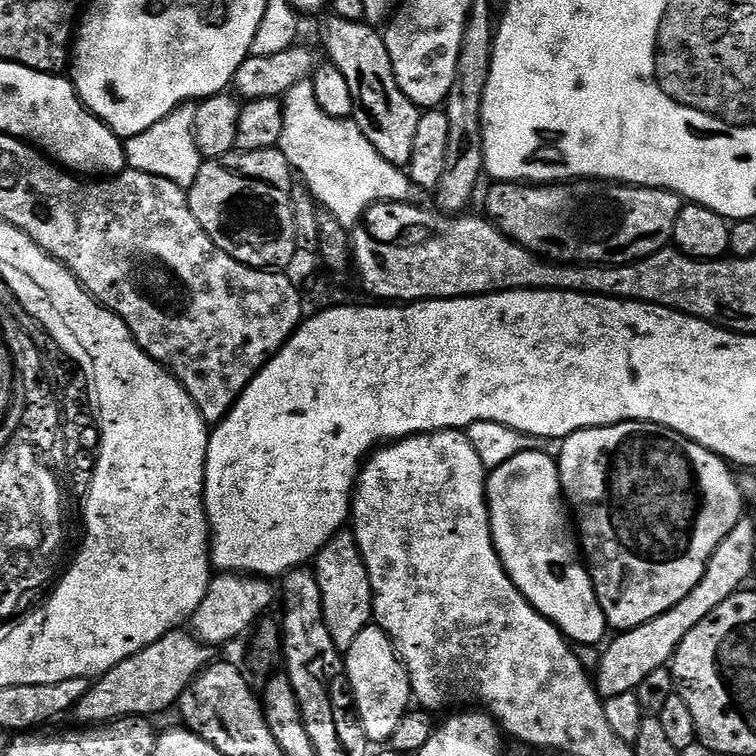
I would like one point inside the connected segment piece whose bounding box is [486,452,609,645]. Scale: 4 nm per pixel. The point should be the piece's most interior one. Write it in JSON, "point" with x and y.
{"point":[536,540]}

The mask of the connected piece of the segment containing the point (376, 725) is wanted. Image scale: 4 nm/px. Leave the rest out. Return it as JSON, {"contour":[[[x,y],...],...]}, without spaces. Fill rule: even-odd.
{"contour":[[[366,627],[348,647],[344,664],[348,668],[348,684],[352,688],[352,699],[356,702],[360,724],[373,745],[383,745],[394,734],[398,722],[402,722],[413,699],[412,683],[408,681],[408,671],[397,653],[396,645],[382,629]]]}

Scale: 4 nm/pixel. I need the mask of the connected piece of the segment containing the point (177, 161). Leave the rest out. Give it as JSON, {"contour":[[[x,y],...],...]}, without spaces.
{"contour":[[[195,103],[179,104],[170,114],[166,114],[166,118],[162,118],[162,122],[154,122],[150,130],[127,137],[123,141],[127,167],[133,172],[166,178],[185,190],[192,188],[202,163],[198,142],[194,138],[194,122],[197,118],[198,107]]]}

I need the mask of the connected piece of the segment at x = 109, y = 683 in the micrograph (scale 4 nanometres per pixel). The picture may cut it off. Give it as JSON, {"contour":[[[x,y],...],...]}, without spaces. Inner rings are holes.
{"contour":[[[188,630],[168,632],[158,642],[138,650],[130,658],[118,662],[105,676],[89,687],[88,693],[76,703],[74,717],[77,725],[99,726],[122,720],[125,716],[152,718],[155,712],[179,705],[180,695],[196,675],[213,663],[213,649],[196,639]]]}

